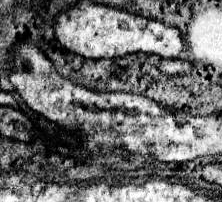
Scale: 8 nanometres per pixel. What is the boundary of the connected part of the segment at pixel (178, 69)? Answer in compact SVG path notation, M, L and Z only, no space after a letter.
M168 59L168 61L160 63L160 69L164 73L168 73L168 75L176 75L176 73L182 73L182 71L190 71L192 63L190 61L182 61L182 59Z

